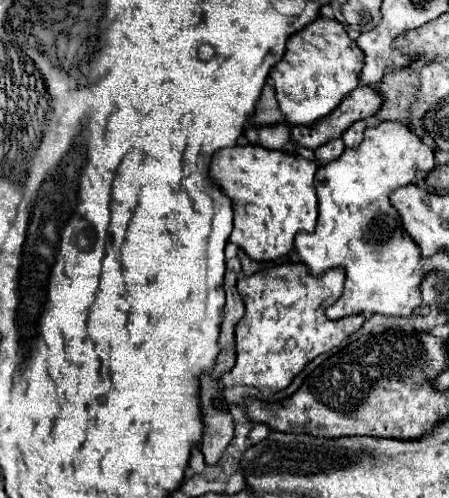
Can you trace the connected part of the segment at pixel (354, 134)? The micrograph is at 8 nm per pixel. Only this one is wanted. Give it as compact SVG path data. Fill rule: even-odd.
M356 121L350 129L346 129L346 133L342 135L346 147L358 147L364 139L364 129L366 129L366 121Z

